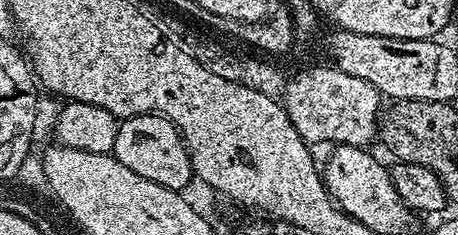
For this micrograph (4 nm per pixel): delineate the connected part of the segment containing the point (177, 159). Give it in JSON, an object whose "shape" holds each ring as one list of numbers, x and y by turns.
{"shape":[[143,113,137,117,123,118,111,154,118,159,118,163,142,175,142,179,150,179,150,183,158,183,167,189,184,191,187,190,187,185,194,181,192,160,184,145,184,138,170,118,162,117,158,113]]}

